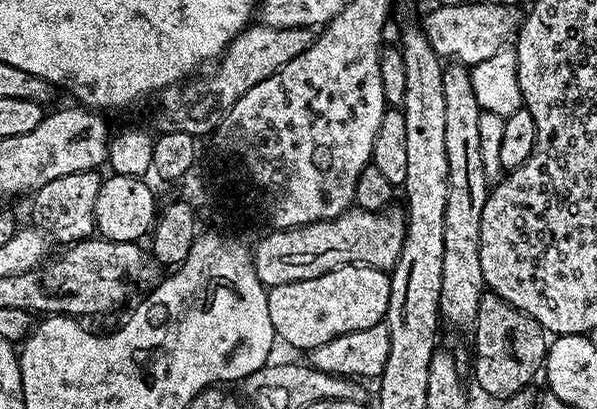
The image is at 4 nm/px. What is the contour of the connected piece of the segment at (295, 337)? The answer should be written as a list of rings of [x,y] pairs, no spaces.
[[[343,265],[314,279],[282,283],[268,289],[270,323],[274,323],[277,338],[281,342],[285,341],[286,344],[293,345],[296,349],[304,349],[303,351],[311,351],[322,343],[330,343],[330,339],[338,335],[346,335],[350,331],[366,331],[366,327],[381,324],[389,303],[389,274],[383,269],[375,269],[369,265]]]

